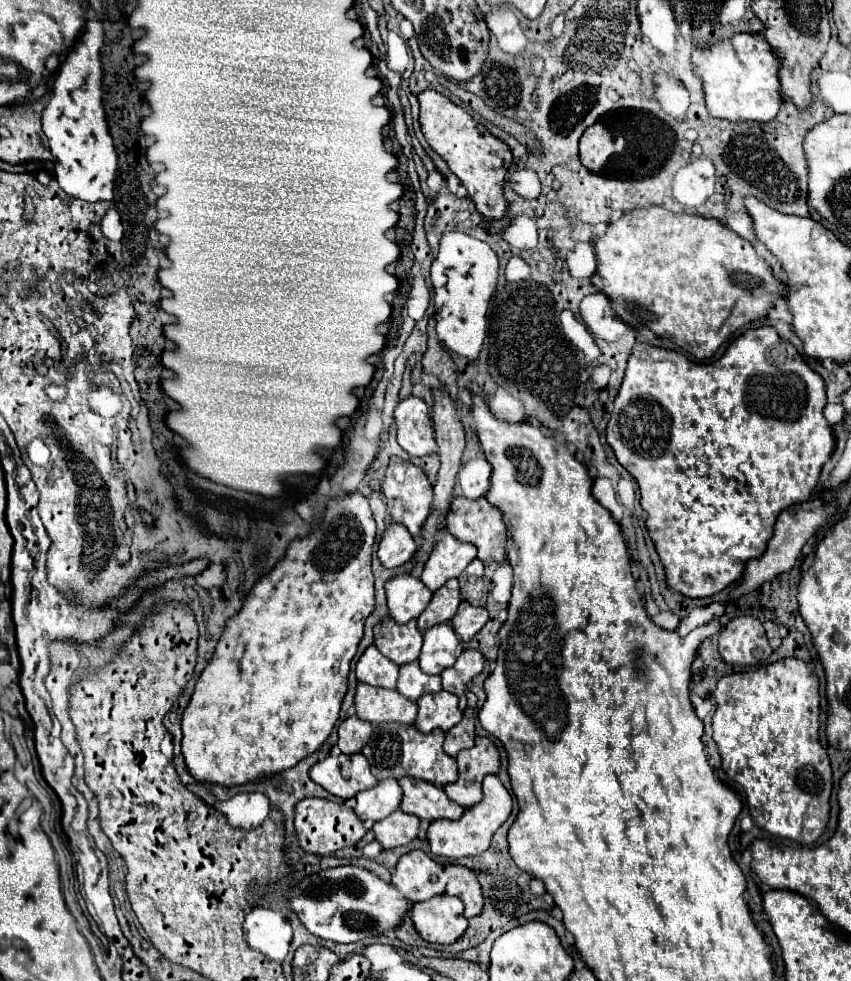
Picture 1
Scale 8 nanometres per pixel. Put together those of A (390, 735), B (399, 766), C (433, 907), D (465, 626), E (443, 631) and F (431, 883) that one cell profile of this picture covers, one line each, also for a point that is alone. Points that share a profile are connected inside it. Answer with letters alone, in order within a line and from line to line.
A B
C
D
E
F

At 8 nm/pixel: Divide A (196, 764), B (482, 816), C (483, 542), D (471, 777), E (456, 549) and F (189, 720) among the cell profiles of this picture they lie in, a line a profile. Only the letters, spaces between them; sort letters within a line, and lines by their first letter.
A F
B
C
D
E

